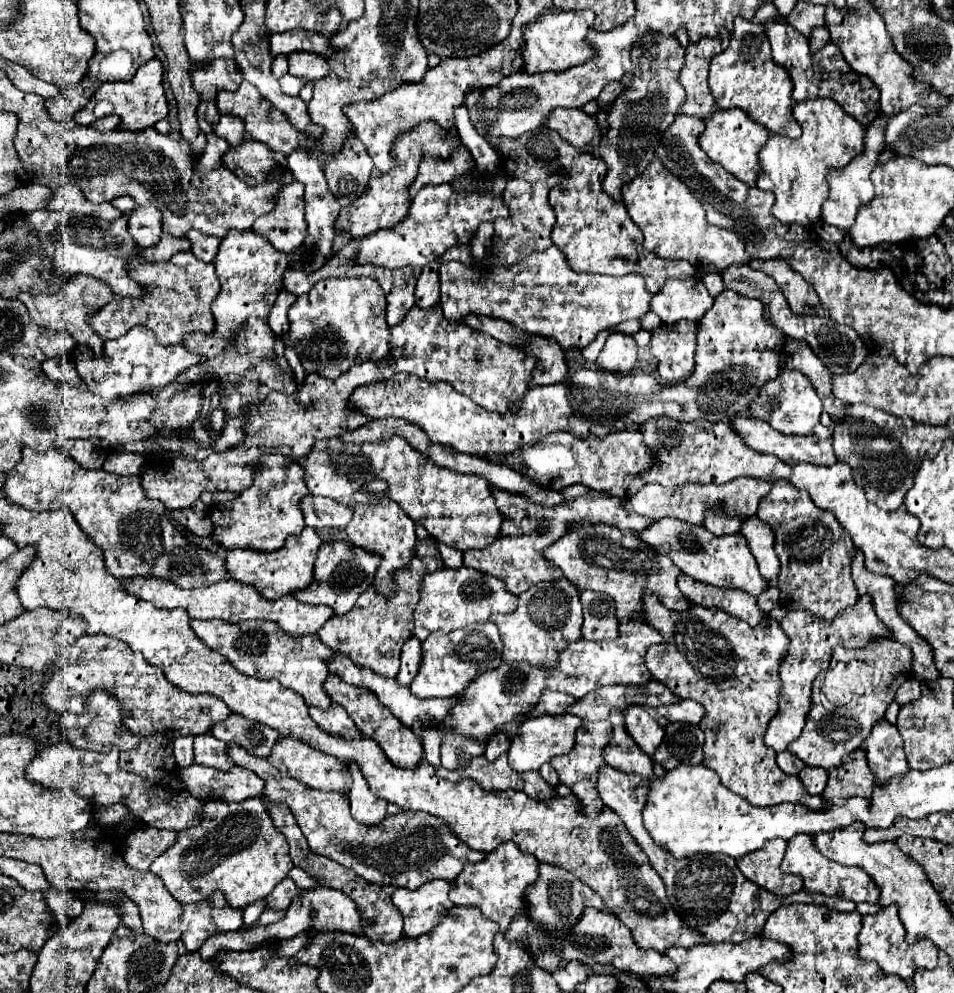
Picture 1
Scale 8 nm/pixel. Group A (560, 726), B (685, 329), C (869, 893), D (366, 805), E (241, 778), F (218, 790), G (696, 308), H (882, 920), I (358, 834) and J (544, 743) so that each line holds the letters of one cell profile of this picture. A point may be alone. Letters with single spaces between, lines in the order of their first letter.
A J
B
C
D
E F
G
H
I

